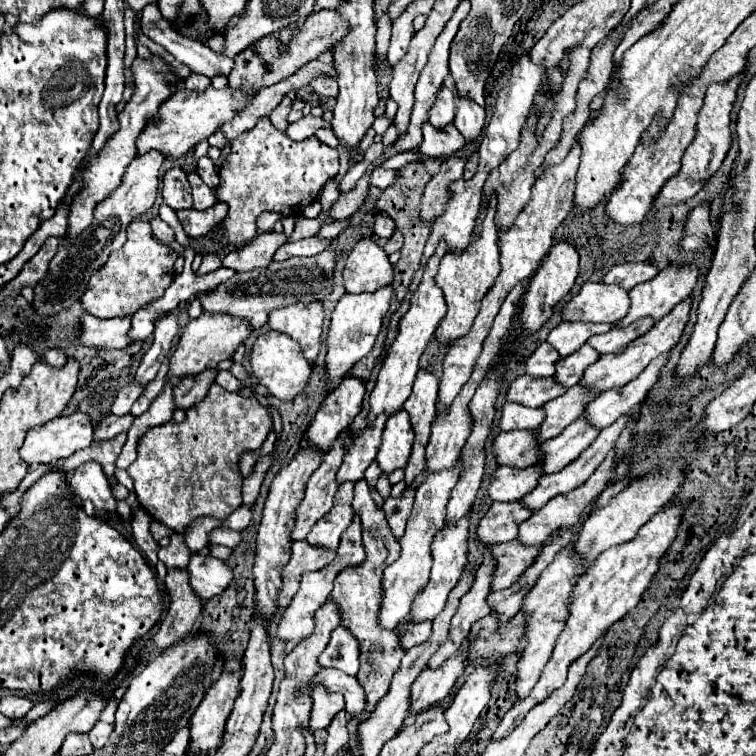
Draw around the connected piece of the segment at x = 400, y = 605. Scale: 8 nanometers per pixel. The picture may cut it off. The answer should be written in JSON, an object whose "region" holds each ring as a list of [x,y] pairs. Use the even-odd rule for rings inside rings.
{"region":[[[460,463],[454,469],[440,471],[436,475],[428,475],[428,479],[420,485],[420,489],[416,489],[416,501],[414,501],[412,513],[410,513],[408,523],[406,523],[406,533],[400,539],[402,553],[392,565],[388,565],[384,569],[382,581],[380,581],[382,597],[380,597],[378,625],[382,629],[394,629],[398,625],[398,621],[408,613],[408,607],[412,603],[412,595],[416,595],[416,591],[420,591],[420,587],[424,587],[424,583],[428,581],[430,543],[432,543],[434,535],[440,531],[440,527],[444,527],[446,503],[448,503],[452,487],[458,481],[458,473],[460,473]]]}

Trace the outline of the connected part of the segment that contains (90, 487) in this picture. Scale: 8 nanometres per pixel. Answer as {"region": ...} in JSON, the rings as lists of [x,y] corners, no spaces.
{"region":[[[88,461],[72,473],[66,473],[66,483],[70,489],[76,491],[80,499],[92,501],[98,511],[116,509],[116,499],[110,493],[110,485],[100,463]]]}

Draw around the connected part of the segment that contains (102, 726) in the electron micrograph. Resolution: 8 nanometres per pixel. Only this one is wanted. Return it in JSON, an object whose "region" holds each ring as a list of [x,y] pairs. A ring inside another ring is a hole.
{"region":[[[98,721],[90,731],[88,731],[88,737],[92,741],[94,747],[104,747],[104,743],[108,743],[108,737],[112,733],[112,725],[110,723],[104,723],[104,721]]]}

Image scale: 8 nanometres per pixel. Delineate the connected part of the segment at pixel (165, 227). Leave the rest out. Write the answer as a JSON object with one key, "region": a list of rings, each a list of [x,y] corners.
{"region":[[[154,217],[152,221],[150,221],[150,227],[152,227],[152,233],[154,233],[154,237],[158,239],[158,241],[162,241],[162,243],[172,243],[174,241],[174,231],[172,231],[172,227],[166,223],[166,221],[162,221],[160,217]]]}

